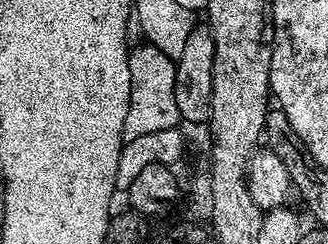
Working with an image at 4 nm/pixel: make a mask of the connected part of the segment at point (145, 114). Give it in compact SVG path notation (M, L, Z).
M140 44L130 50L129 71L132 83L128 114L124 118L122 133L126 142L150 132L175 129L179 125L181 118L179 109L176 108L174 63L162 50L149 44Z

